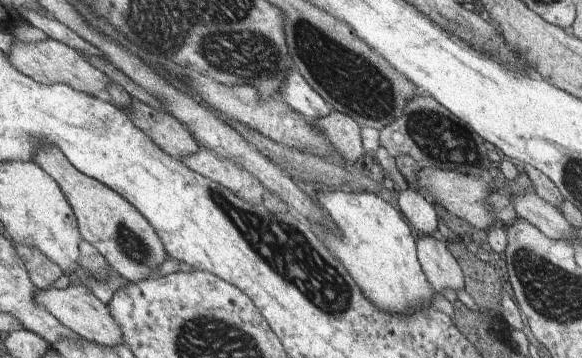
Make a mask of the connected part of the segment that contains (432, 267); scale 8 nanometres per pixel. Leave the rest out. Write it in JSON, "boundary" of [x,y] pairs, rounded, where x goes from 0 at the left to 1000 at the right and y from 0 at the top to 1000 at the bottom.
{"boundary":[[[722,656],[716,684],[718,729],[749,816],[759,818],[770,804],[787,818],[801,807],[799,774],[782,718],[771,704],[768,673],[742,656]]]}

